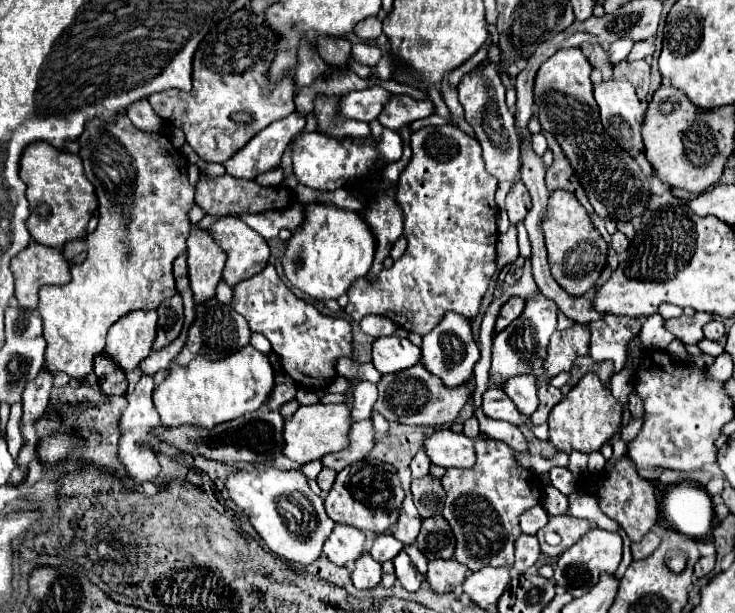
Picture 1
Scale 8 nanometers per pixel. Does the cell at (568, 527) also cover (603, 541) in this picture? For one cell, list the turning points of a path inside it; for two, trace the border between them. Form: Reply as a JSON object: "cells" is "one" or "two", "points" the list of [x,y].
{"cells":"two","points":[[559,557],[562,552],[576,544],[594,526]]}

